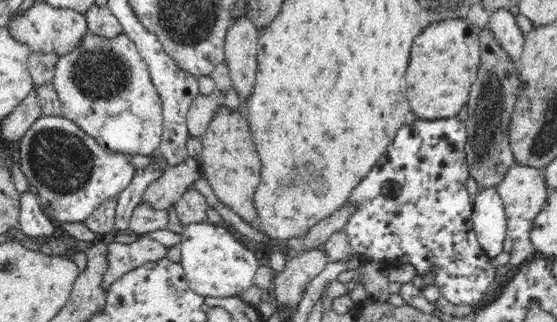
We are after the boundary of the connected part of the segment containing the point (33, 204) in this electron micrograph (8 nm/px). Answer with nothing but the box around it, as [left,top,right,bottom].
[17,190,56,242]

